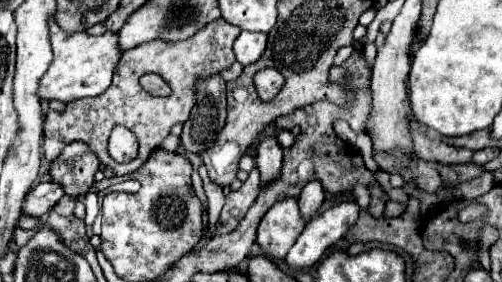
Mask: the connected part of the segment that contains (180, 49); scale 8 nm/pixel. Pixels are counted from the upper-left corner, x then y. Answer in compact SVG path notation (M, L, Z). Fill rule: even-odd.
M218 18L210 24L206 24L198 34L194 34L188 40L178 40L178 42L166 42L166 40L152 40L146 44L140 44L132 50L126 50L116 72L114 72L114 82L112 86L100 94L98 98L82 98L82 100L72 100L66 104L64 112L54 112L48 110L46 122L44 122L44 156L48 162L52 162L66 144L74 140L82 140L90 146L90 150L96 154L96 158L106 164L114 176L126 176L138 170L150 156L152 150L156 150L164 138L170 134L170 128L178 122L186 122L194 104L196 104L196 80L200 78L210 78L220 74L224 68L236 62L232 44L238 38L240 28L228 24L226 20ZM146 72L156 72L160 74L168 86L172 88L172 94L168 98L154 98L146 90L140 88L138 78ZM114 126L126 126L138 136L140 150L138 158L126 164L118 164L110 158L106 144L108 136Z

